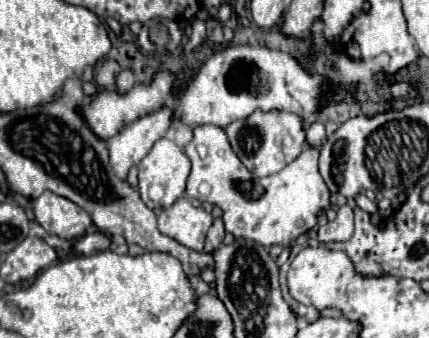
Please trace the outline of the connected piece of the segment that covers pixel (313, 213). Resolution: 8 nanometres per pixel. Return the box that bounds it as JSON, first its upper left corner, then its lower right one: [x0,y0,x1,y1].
[184,126,332,248]

